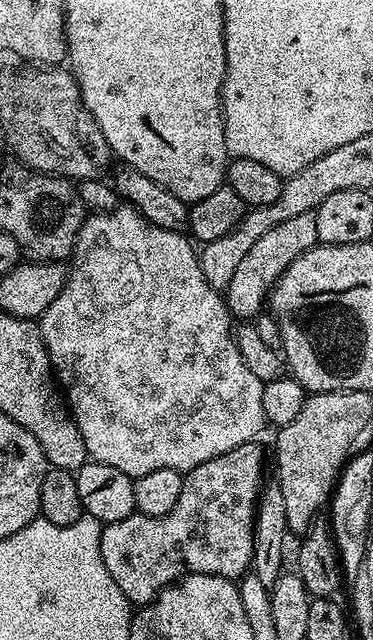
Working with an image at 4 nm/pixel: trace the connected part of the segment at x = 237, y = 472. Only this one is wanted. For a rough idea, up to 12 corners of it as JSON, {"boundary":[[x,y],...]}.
{"boundary":[[250,441],[183,474],[169,515],[106,522],[132,606],[190,573],[251,569],[264,485]]}

